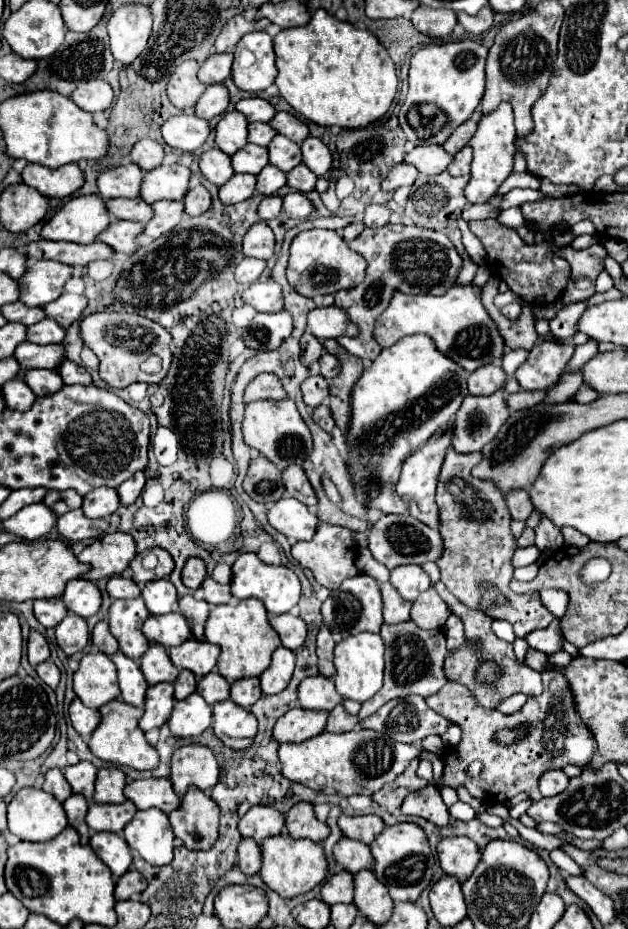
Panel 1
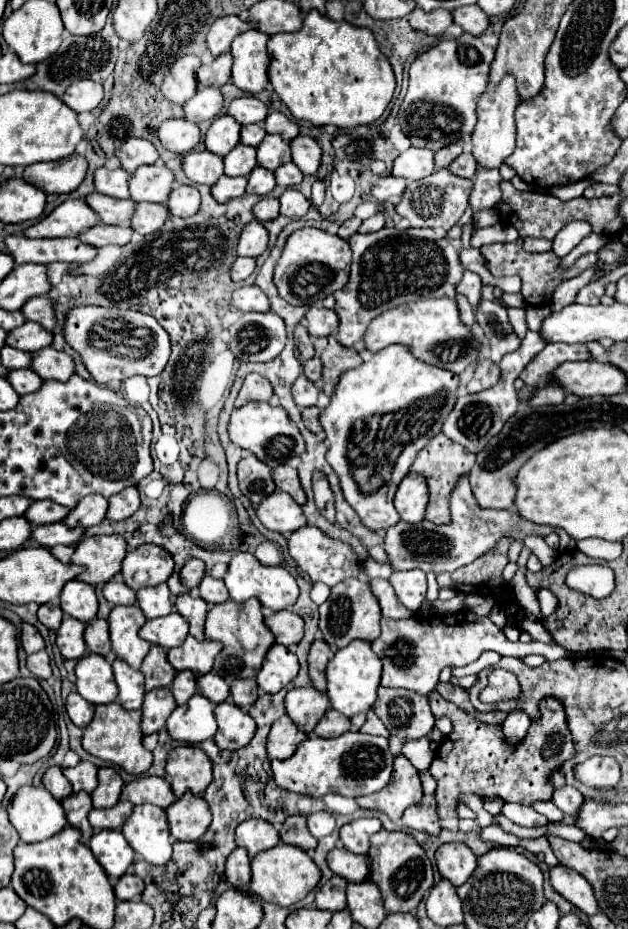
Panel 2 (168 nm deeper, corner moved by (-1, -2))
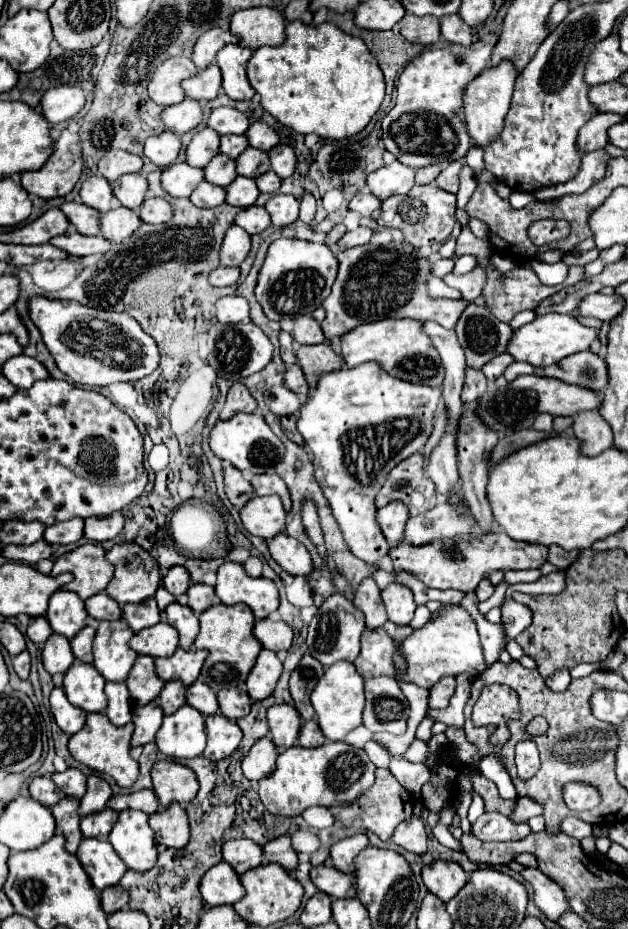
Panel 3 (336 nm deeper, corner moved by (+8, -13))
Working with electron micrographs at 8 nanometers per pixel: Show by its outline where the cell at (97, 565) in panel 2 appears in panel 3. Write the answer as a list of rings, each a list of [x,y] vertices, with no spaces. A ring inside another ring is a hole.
[[[93,542],[59,556],[53,564],[51,576],[57,576],[61,572],[73,574],[73,582],[65,584],[63,590],[75,592],[81,600],[87,600],[89,596],[105,590],[113,576],[113,568],[105,560],[103,546]]]

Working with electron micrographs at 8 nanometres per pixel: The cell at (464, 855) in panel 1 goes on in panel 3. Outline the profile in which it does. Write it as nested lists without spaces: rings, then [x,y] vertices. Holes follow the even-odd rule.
[[[433,860],[431,864],[425,864],[423,866],[421,878],[423,878],[425,888],[431,894],[439,896],[443,902],[449,902],[465,886],[467,874],[455,862]]]

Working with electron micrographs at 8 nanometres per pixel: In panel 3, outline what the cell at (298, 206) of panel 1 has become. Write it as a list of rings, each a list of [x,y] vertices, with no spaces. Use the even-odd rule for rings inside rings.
[[[275,194],[267,200],[265,210],[269,212],[273,226],[277,228],[289,226],[299,218],[299,202],[291,194]]]

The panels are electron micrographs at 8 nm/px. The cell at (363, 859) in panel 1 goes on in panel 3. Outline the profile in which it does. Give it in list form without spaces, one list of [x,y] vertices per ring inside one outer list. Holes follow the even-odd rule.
[[[329,864],[311,868],[309,878],[317,886],[317,890],[325,892],[331,898],[353,898],[355,896],[355,876],[343,874]]]

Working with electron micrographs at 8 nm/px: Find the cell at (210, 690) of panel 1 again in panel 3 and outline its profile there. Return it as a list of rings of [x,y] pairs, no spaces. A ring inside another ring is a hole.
[[[195,682],[195,684],[191,684],[187,688],[187,704],[197,708],[203,716],[211,716],[211,714],[219,712],[215,692],[203,682]]]

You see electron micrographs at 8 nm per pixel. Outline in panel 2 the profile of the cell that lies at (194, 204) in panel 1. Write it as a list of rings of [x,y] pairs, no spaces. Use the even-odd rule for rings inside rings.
[[[176,185],[168,199],[168,209],[172,215],[190,217],[200,209],[200,193],[190,185]]]

